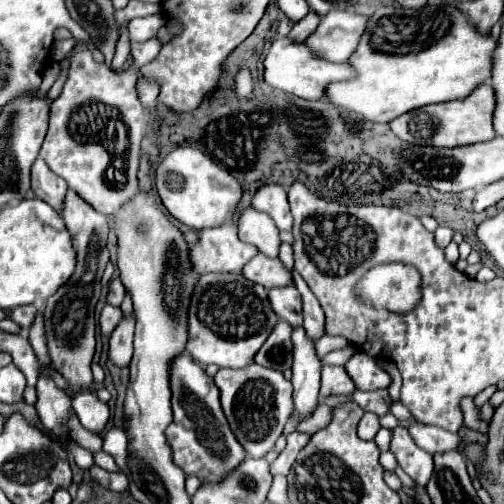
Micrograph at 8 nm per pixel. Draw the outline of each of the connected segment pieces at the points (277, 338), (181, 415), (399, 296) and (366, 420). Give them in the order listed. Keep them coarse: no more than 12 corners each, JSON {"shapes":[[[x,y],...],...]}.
{"shapes":[[[277,323],[255,363],[287,371],[293,365],[293,327]],[[183,353],[171,367],[173,463],[221,483],[247,451],[219,389]],[[385,263],[355,293],[403,313],[419,301],[419,273]],[[365,413],[357,433],[361,439],[373,439],[379,431],[379,417]]]}

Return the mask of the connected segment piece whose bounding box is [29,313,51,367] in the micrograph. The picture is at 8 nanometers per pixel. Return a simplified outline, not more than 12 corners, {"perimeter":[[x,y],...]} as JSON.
{"perimeter":[[37,315],[31,325],[29,341],[39,361],[51,367],[47,359],[43,315]]}

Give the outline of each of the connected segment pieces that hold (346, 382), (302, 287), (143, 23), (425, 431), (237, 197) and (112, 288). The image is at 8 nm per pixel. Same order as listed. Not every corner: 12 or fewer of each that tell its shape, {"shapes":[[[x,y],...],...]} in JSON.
{"shapes":[[[323,365],[321,395],[351,395],[345,367]],[[301,275],[293,285],[303,297],[303,329],[309,339],[323,337],[325,315]],[[161,13],[133,19],[127,25],[129,43],[157,37],[165,25]],[[413,423],[413,441],[431,455],[457,451],[459,433]],[[191,147],[157,165],[167,211],[195,231],[229,223],[231,173]],[[119,277],[109,283],[107,303],[119,307],[125,287]]]}

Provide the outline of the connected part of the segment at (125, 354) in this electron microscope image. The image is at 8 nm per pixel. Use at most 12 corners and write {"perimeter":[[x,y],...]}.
{"perimeter":[[123,319],[109,337],[109,361],[127,367],[135,319]]}

